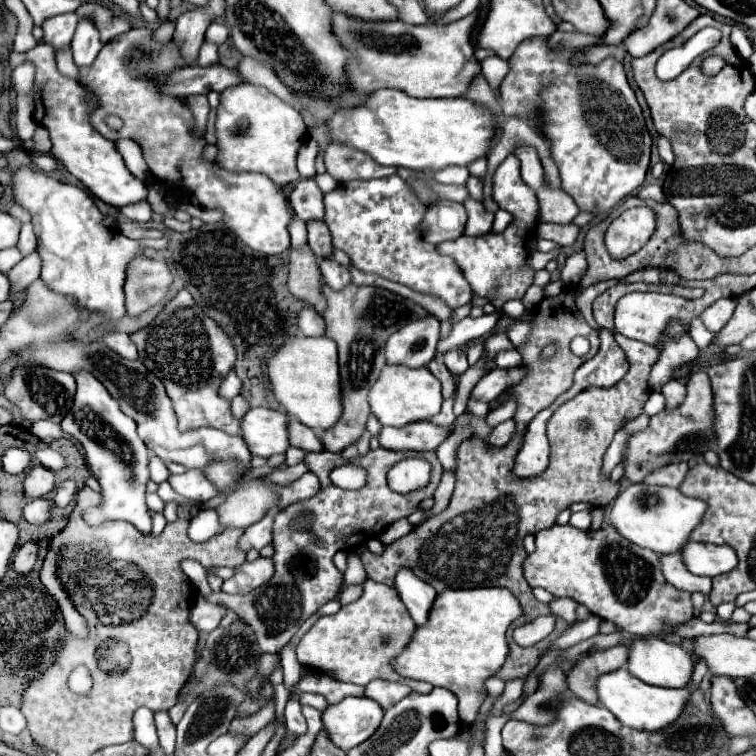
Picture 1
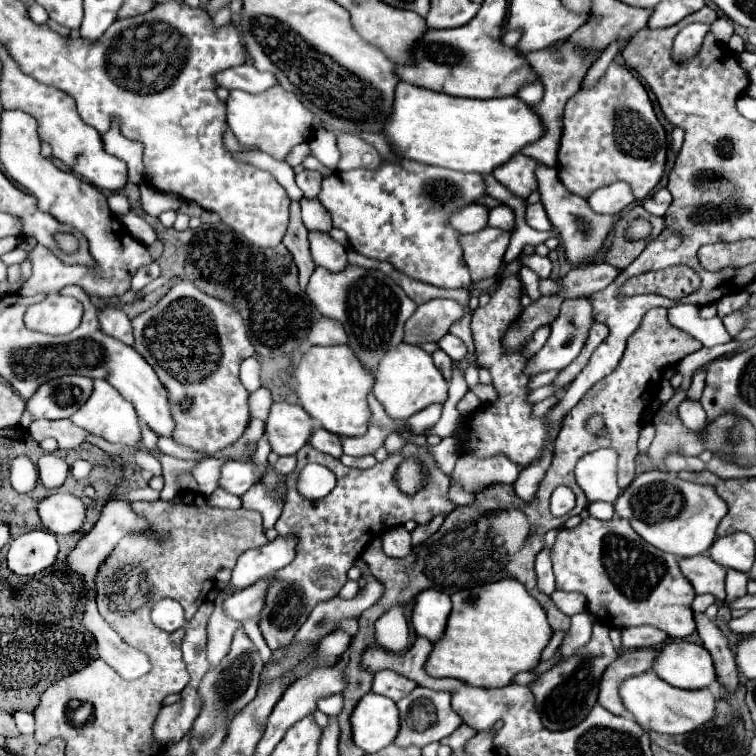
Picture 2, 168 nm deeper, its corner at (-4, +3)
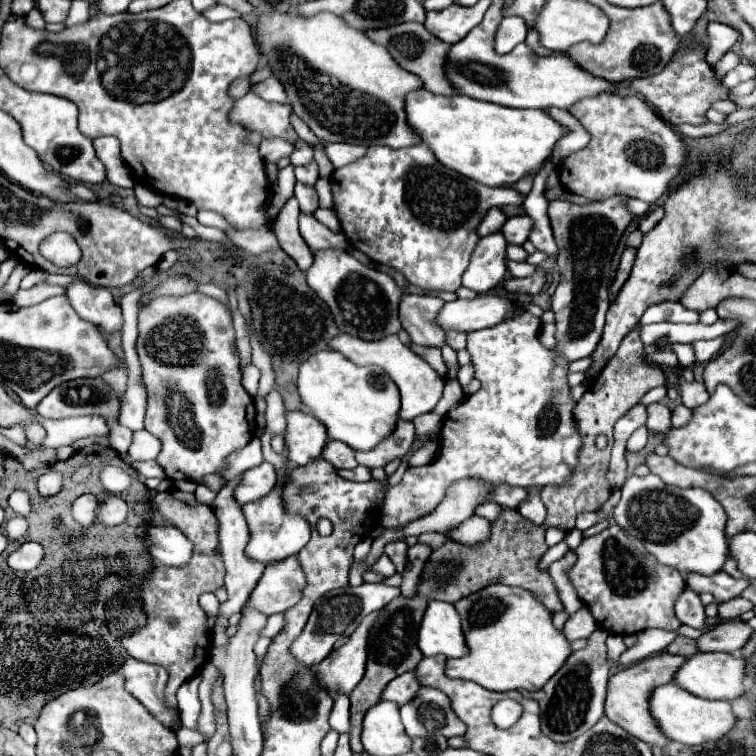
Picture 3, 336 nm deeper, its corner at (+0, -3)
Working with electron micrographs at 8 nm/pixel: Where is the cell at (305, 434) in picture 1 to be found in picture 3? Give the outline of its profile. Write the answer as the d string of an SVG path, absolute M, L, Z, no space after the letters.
M331 440L325 450L323 450L323 458L327 462L331 462L335 468L355 468L357 460L355 460L355 450L343 442L335 442Z

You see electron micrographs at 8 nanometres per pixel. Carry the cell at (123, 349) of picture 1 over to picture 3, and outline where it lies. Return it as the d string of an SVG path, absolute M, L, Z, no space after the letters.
M75 280L69 286L65 286L65 296L83 320L103 328L107 334L121 330L121 308L113 302L113 296L107 288L91 286L85 280Z

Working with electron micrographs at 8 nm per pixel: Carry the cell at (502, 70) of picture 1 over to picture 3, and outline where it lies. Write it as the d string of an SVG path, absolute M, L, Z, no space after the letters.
M547 110L557 122L561 122L565 128L569 128L569 134L565 134L555 150L553 150L553 166L557 168L569 154L577 152L579 148L583 148L587 142L589 142L589 134L587 130L569 114L569 112L563 112L563 110Z

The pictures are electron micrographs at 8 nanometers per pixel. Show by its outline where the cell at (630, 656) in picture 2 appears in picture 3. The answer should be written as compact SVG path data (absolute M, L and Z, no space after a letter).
M659 652L651 658L645 658L629 668L619 670L615 676L609 678L609 686L607 686L607 702L605 702L605 716L619 724L623 730L627 730L631 736L647 742L649 746L667 746L669 738L665 738L659 730L659 726L655 726L655 718L651 718L649 712L649 698L651 698L651 690L655 690L655 686L663 686L667 682L673 682L675 672L679 670L679 666L685 662L685 656L671 656L669 652Z

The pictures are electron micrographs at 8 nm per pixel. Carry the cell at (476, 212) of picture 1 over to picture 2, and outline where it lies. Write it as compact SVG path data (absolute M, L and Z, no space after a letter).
M501 204L497 208L489 208L489 216L487 216L487 226L491 228L501 228L501 230L513 230L515 226L515 214L509 206Z

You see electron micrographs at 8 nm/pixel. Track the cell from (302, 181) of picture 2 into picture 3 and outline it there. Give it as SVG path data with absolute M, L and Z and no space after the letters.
M311 162L311 164L305 164L305 166L297 166L297 168L295 168L295 176L297 176L297 180L299 180L299 182L313 186L313 184L317 182L317 178L319 178L317 164L315 164L315 162Z

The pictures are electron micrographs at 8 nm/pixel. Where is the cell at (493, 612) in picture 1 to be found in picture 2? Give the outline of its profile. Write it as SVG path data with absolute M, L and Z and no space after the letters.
M499 580L471 590L459 590L451 594L453 610L447 620L447 632L433 644L431 656L427 658L427 674L435 678L457 678L477 688L503 688L511 682L517 672L527 672L537 666L541 650L549 644L551 628L545 612L535 598L531 598L523 584L517 580Z

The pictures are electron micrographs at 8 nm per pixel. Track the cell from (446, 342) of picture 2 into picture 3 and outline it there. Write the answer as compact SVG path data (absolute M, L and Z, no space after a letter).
M403 294L399 302L399 320L411 342L421 346L441 346L445 332L435 318L445 302L430 295Z

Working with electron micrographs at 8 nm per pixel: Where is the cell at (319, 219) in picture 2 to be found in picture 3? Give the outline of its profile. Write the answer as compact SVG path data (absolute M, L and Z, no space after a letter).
M297 182L295 184L295 196L297 196L297 200L299 200L299 208L303 210L303 212L315 212L317 210L317 200L319 200L319 196L317 196L317 192L315 192L315 188L313 186L303 186L301 182Z

